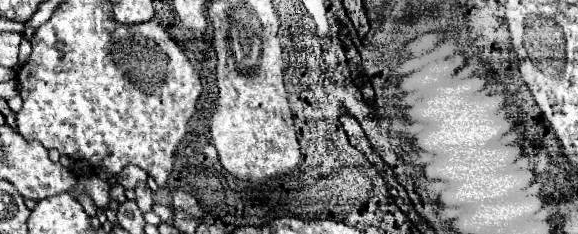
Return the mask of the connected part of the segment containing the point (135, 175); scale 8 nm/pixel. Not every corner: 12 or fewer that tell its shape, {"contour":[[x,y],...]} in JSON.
{"contour":[[126,165],[118,183],[134,189],[138,181],[146,181],[148,173],[136,165]]}

